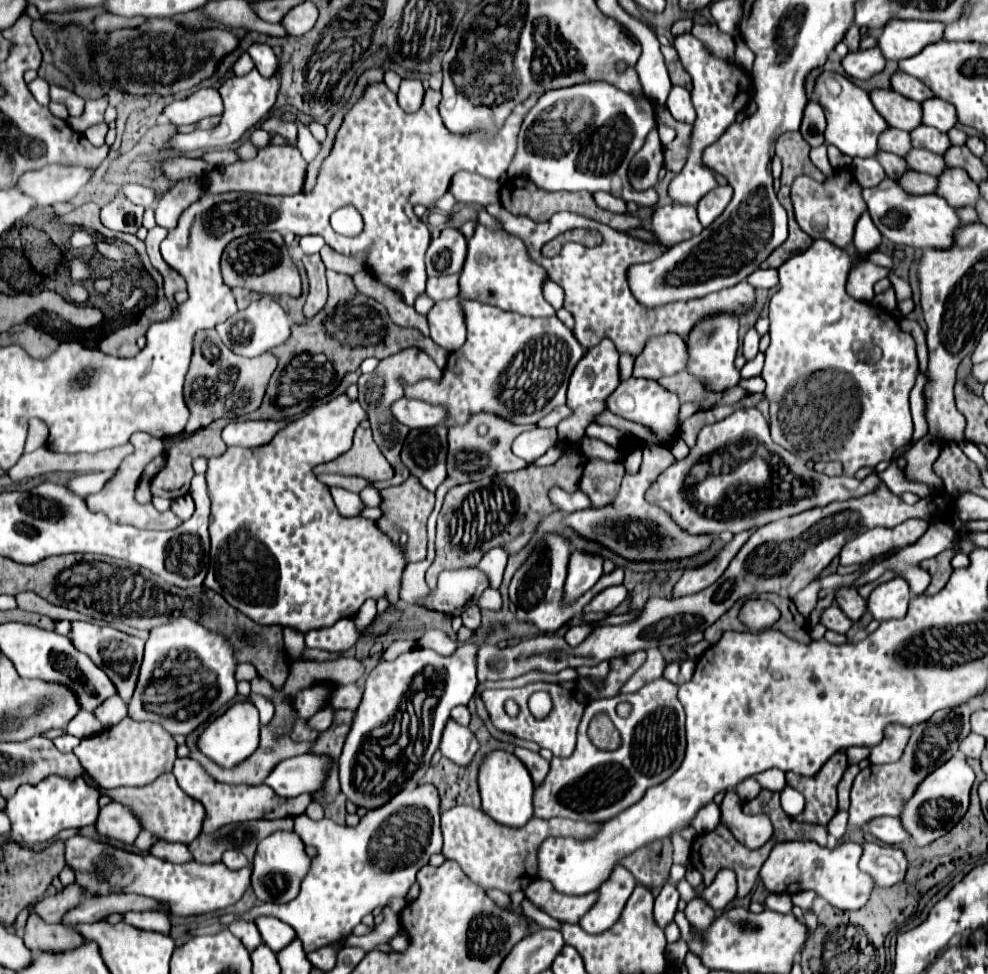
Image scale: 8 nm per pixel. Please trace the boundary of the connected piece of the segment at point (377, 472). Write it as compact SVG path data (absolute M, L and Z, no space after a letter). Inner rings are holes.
M356 429L352 449L334 461L316 465L316 475L318 473L340 473L364 477L368 481L386 481L392 477L392 467L374 443L372 431Z

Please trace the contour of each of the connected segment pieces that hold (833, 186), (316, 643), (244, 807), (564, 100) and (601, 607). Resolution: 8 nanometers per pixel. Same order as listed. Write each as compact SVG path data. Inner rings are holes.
M850 167L834 169L834 173L826 177L824 183L816 183L808 175L798 175L792 183L790 199L794 205L796 221L802 231L806 231L812 239L826 239L840 249L844 249L852 241L854 225L858 217L867 210L867 205L862 199L862 187L850 173Z
M340 619L332 627L308 631L306 645L314 647L314 649L324 649L330 653L336 653L336 651L342 653L342 651L350 649L360 639L360 635L362 633L356 631L352 619Z
M186 757L186 759L176 759L174 763L174 771L172 771L178 779L178 785L196 801L200 801L206 809L206 819L202 825L204 833L214 833L218 831L222 825L228 823L236 823L236 821L248 821L248 819L280 819L280 817L296 817L300 813L306 811L308 803L312 801L310 795L300 795L300 797L280 797L266 785L226 785L226 783L218 783L214 781L204 767Z
M580 83L574 87L546 91L524 117L508 175L528 177L544 191L606 191L638 205L656 205L658 195L654 189L636 191L628 181L629 163L634 153L644 145L644 139L652 127L656 127L656 119L650 101L644 97L636 99L634 95L628 95L608 83Z
M612 585L600 591L589 604L584 606L583 612L611 612L626 599L626 595L628 591L624 585Z

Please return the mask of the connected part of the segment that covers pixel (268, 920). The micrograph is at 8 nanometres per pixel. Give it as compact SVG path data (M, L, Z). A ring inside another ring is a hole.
M258 917L254 923L256 923L256 927L258 927L260 935L262 935L262 941L274 953L280 951L282 947L286 947L296 937L296 933L292 931L292 927L288 927L286 923L282 923L276 917Z

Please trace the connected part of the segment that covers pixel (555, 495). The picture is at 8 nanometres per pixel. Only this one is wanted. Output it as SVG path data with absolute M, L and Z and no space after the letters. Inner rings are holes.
M552 489L550 491L550 499L552 503L556 503L562 511L568 511L568 513L574 513L574 511L580 511L580 509L588 509L592 503L588 499L588 495L584 491L574 491L574 493L566 493L562 489Z

